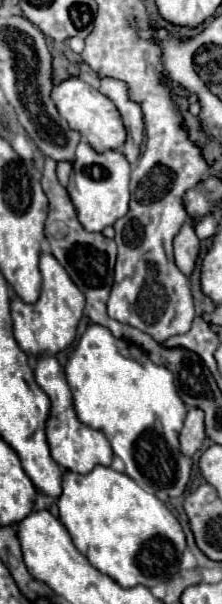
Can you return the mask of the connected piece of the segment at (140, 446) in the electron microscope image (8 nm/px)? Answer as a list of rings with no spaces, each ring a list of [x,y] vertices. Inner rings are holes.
[[[91,324],[87,332],[81,336],[81,340],[77,342],[75,352],[69,356],[65,364],[65,376],[73,392],[77,418],[83,424],[107,436],[113,452],[125,462],[127,476],[133,478],[147,492],[155,494],[159,490],[165,490],[171,498],[183,496],[189,484],[193,460],[179,450],[179,430],[183,428],[187,406],[177,394],[177,388],[173,384],[173,374],[165,366],[153,364],[149,356],[133,342],[123,338],[117,340],[107,328],[99,324]]]

